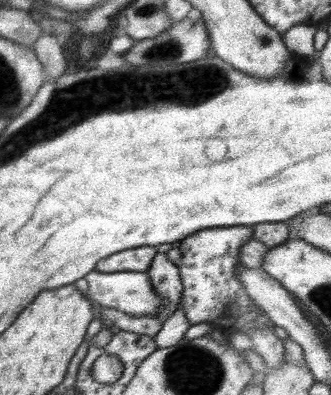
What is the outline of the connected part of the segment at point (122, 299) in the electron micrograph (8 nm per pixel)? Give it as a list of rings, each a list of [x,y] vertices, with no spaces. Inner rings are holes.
[[[92,270],[85,276],[88,282],[88,299],[98,302],[106,308],[114,308],[132,314],[134,316],[152,316],[158,314],[162,308],[162,297],[152,287],[148,273],[142,272],[113,272],[103,273],[102,271]]]

